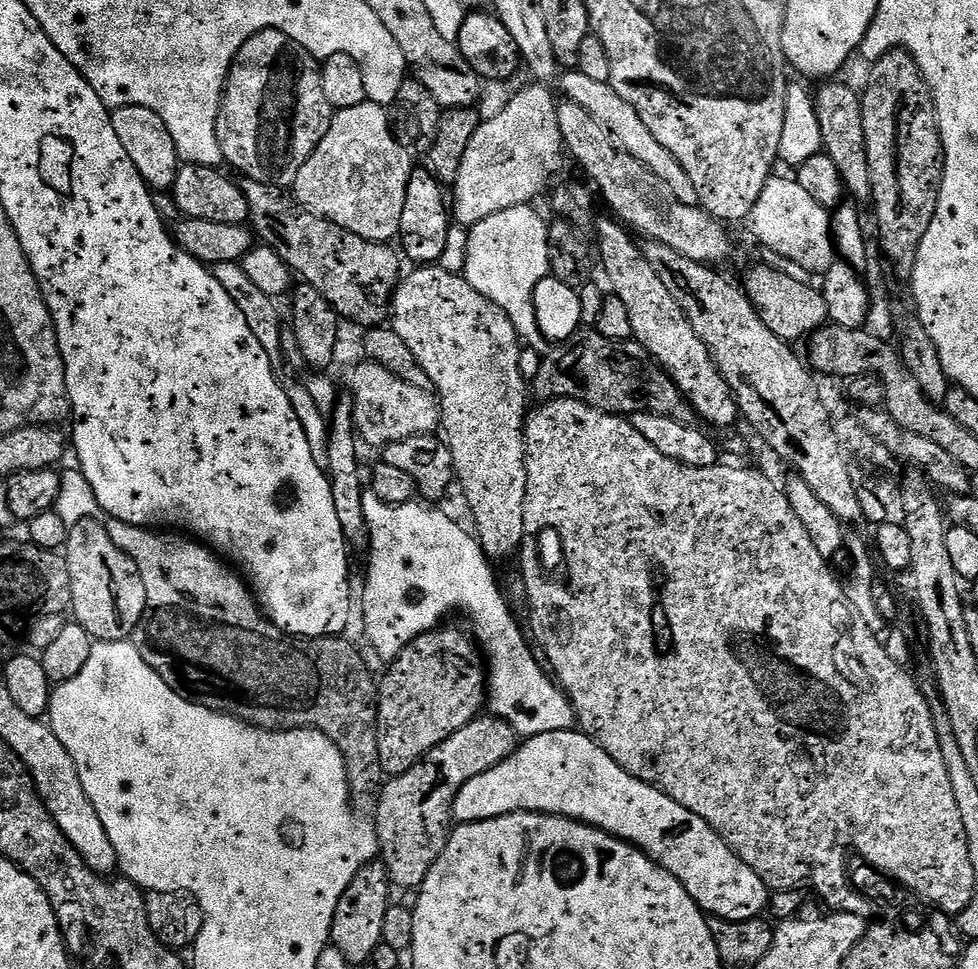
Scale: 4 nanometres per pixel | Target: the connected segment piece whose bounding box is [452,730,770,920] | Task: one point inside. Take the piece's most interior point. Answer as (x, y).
(566, 774)

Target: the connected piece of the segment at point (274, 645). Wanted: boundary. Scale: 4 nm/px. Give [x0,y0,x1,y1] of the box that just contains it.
[103,518,386,797]

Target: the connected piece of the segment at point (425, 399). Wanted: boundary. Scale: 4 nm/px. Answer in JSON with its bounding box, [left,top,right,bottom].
[350,362,442,450]

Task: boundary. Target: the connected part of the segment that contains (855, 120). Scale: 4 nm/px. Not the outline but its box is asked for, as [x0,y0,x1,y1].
[815,82,872,201]

